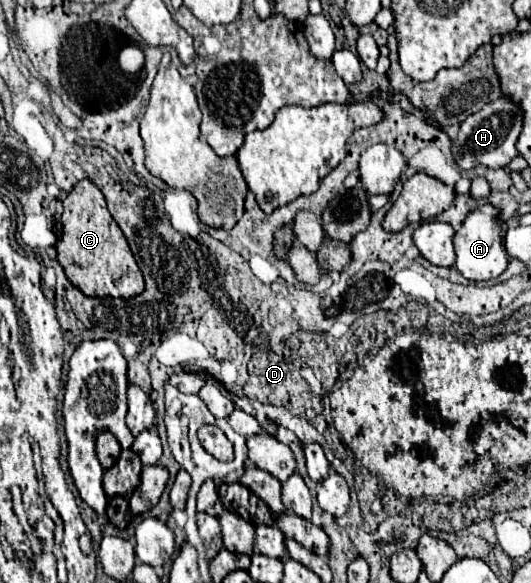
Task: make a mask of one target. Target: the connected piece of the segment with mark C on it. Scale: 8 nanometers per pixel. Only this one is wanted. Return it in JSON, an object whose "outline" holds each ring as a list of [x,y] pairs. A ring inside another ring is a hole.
{"outline":[[[89,179],[79,181],[63,201],[63,207],[63,231],[55,247],[67,279],[89,297],[137,297],[145,289],[143,275],[127,245],[125,235],[107,211],[105,197],[97,185],[93,185]]]}

